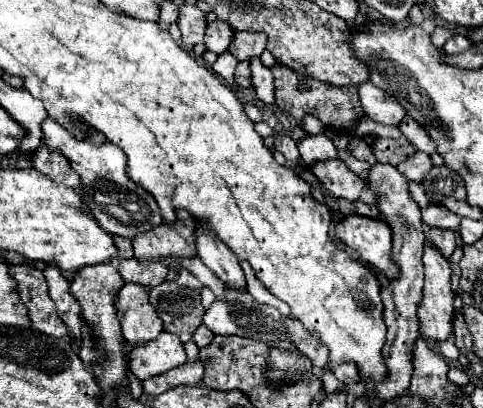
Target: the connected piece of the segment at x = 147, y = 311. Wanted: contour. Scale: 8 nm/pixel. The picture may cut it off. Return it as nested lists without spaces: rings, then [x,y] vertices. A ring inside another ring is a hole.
[[[125,283],[117,293],[117,317],[131,347],[145,345],[163,333],[163,321],[157,317],[147,293],[149,289],[135,283]]]

